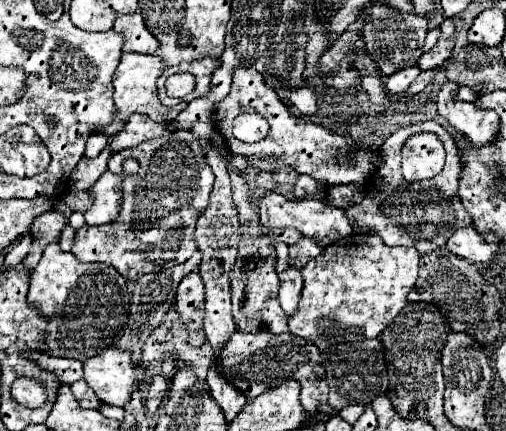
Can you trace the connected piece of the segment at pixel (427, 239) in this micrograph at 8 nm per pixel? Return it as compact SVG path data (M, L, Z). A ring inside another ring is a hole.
M426 121L426 123L416 123L406 126L404 129L398 129L384 141L384 145L378 149L378 155L380 155L380 165L376 167L374 175L370 177L364 201L360 205L350 205L348 209L344 209L350 223L366 225L370 231L374 231L378 237L382 237L382 241L388 247L404 245L404 247L418 249L420 255L444 247L448 237L456 229L472 225L472 217L466 213L466 209L458 197L458 181L460 181L460 173L462 173L458 147L454 143L454 137L440 123ZM422 132L436 133L438 139L446 147L446 165L444 165L442 173L438 173L430 181L430 185L438 187L438 189L428 189L430 187L428 181L418 181L418 183L408 185L408 181L404 181L404 177L400 173L400 149L404 145L404 139ZM440 191L446 199L456 199L456 201L444 201L444 197L440 197Z

